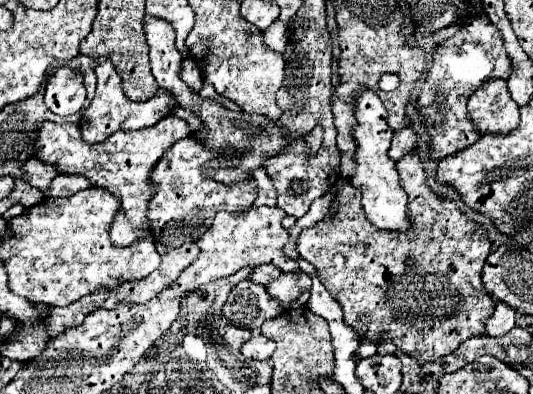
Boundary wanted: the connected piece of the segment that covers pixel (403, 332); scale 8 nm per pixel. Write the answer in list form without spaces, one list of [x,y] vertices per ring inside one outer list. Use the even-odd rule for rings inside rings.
[[[418,151],[406,153],[398,161],[398,169],[400,183],[410,197],[412,221],[416,225],[412,233],[388,233],[376,229],[364,213],[360,191],[346,181],[330,205],[328,217],[300,233],[298,253],[318,269],[322,285],[342,305],[344,321],[352,325],[362,339],[372,343],[392,341],[404,353],[420,361],[432,361],[452,353],[468,337],[484,333],[484,321],[494,311],[494,301],[482,285],[482,265],[492,251],[492,241],[488,239],[486,229],[462,213],[452,199],[438,195],[426,185],[428,175]],[[406,257],[416,259],[412,271],[406,271],[404,267]]]

